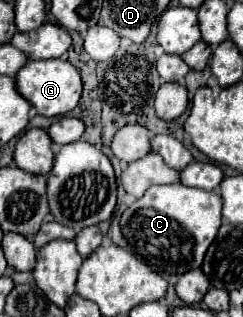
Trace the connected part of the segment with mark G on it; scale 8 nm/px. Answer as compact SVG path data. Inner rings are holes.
M46 59L46 61L28 61L16 75L18 91L28 99L34 109L44 117L60 117L70 113L82 95L82 77L78 69L64 59Z

